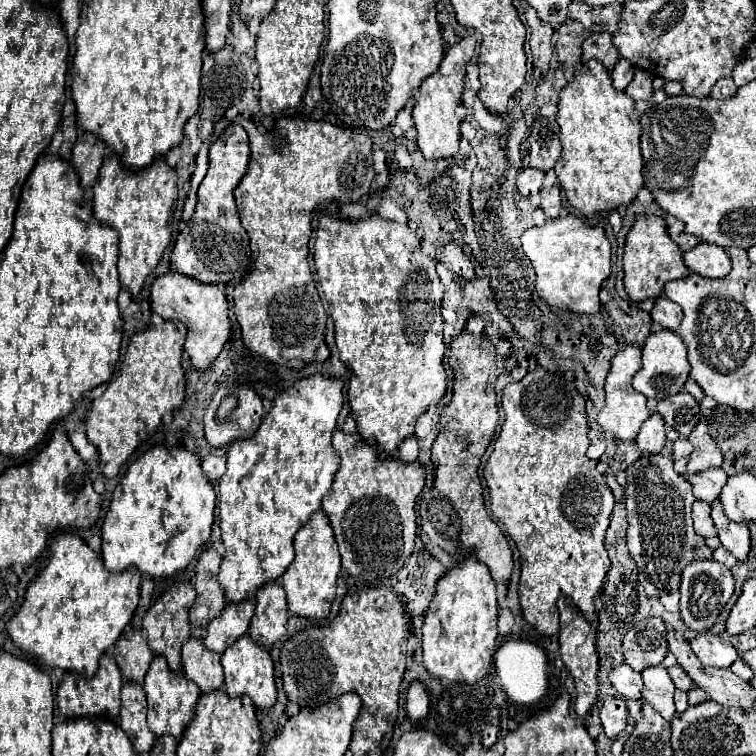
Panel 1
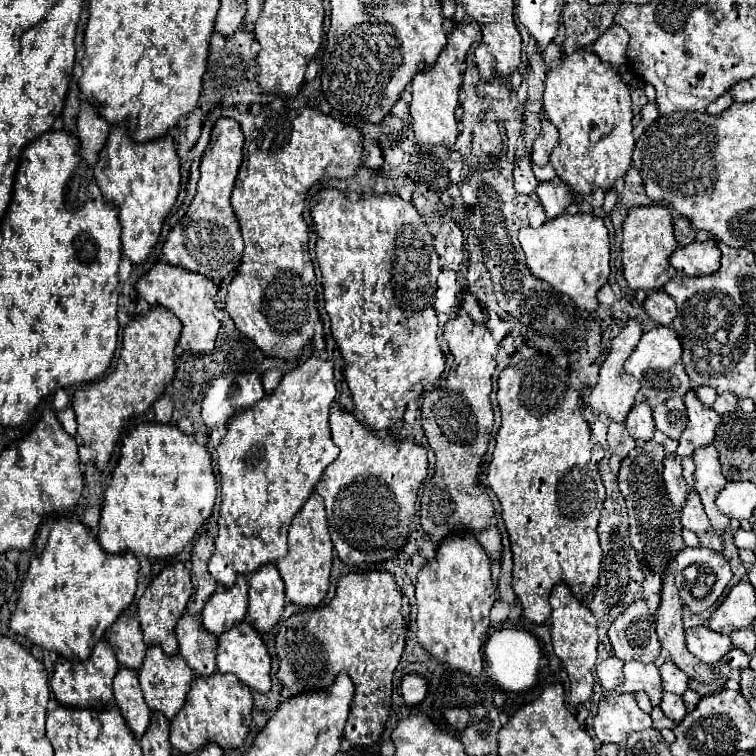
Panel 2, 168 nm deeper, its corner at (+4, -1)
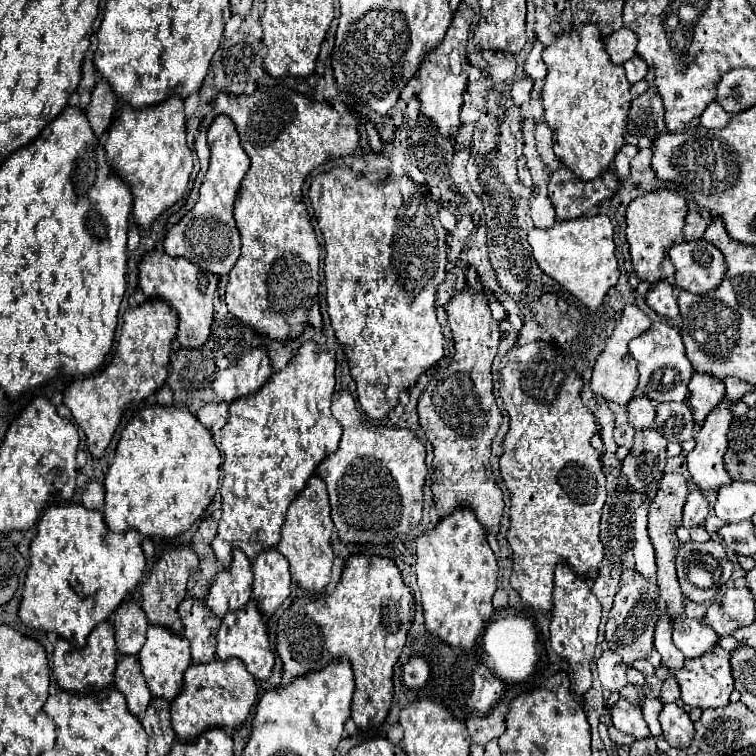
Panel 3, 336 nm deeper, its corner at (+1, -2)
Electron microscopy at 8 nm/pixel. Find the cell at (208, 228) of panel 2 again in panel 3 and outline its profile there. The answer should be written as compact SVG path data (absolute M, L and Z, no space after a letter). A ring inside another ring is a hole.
M217 115L207 131L207 145L211 149L211 165L199 189L199 199L185 217L173 225L165 235L165 251L173 257L185 257L213 275L223 275L233 269L241 255L241 239L233 219L233 201L241 179L249 169L249 157L239 143L233 121L227 115Z

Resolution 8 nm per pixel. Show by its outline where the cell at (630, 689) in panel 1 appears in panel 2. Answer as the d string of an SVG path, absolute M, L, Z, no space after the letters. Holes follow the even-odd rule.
M610 656L608 660L596 666L596 678L604 690L616 690L618 686L624 684L622 664L624 664L622 660L618 660L616 656Z

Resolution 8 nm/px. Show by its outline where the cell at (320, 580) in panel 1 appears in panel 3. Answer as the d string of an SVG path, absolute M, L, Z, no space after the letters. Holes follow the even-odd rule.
M313 475L305 489L295 497L291 503L283 531L281 541L277 549L289 559L291 563L291 575L293 579L307 591L319 593L327 587L331 579L331 565L333 565L333 549L331 549L331 533L333 533L333 521L331 521L331 507L325 483Z

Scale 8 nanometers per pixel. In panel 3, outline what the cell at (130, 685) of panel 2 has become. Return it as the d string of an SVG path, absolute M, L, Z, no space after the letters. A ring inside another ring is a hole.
M119 655L115 669L115 687L125 695L129 711L135 717L143 717L147 701L151 701L151 691L141 673L141 665L135 655Z

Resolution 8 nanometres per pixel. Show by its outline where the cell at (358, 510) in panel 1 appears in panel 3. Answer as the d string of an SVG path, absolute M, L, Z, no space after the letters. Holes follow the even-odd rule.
M339 391L333 399L331 412L343 425L343 437L335 453L327 455L319 467L317 475L325 481L331 499L331 517L337 527L339 539L343 543L357 543L363 547L391 545L393 541L403 541L403 547L413 547L413 529L419 527L423 511L423 485L425 485L425 445L417 439L411 429L395 429L365 421L367 417L357 409L355 399L347 391Z

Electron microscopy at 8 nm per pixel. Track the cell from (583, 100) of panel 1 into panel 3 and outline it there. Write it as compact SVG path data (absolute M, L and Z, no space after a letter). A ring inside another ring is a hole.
M595 23L581 25L579 29L563 31L557 35L555 43L543 51L543 59L547 63L547 79L545 89L541 93L543 109L545 109L545 123L555 135L555 155L561 155L561 161L573 169L573 173L583 179L591 181L597 177L599 171L607 169L615 153L625 145L623 133L625 133L625 119L631 105L631 93L629 83L625 79L625 71L621 65L615 65L601 41L599 27Z

